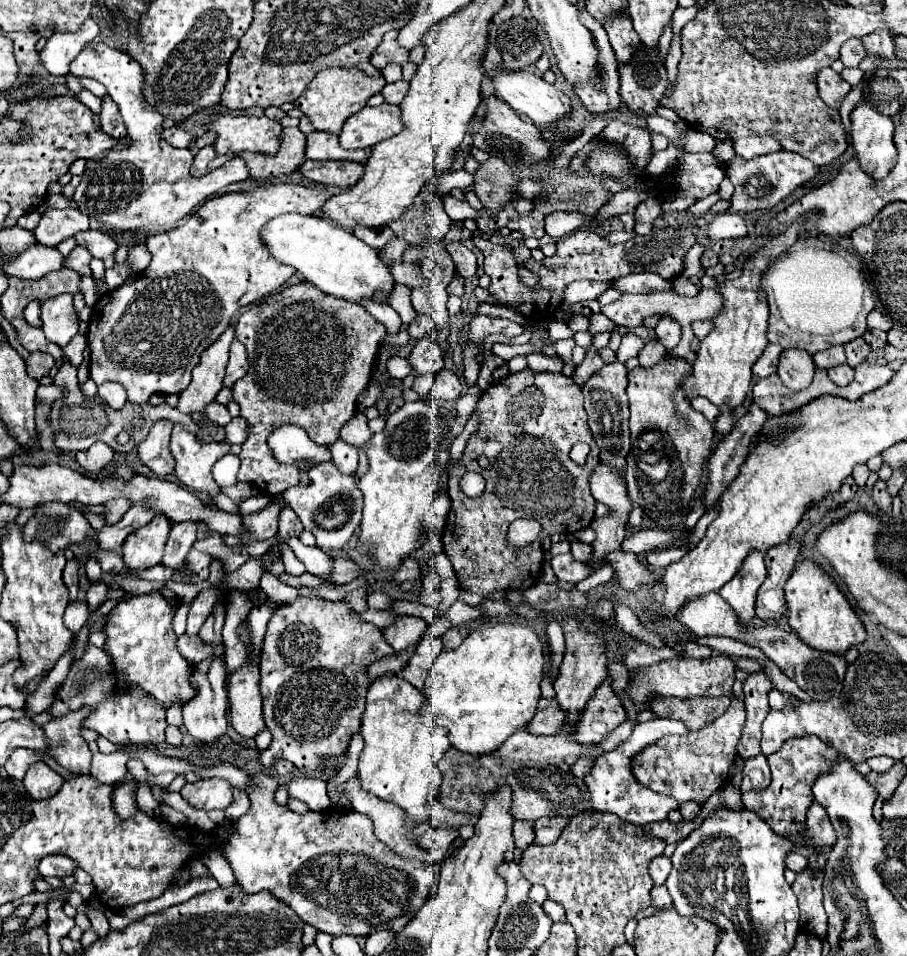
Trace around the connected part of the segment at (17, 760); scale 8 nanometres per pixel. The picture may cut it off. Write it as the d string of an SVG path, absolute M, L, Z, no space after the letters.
M15 749L7 763L3 765L5 771L11 775L16 781L22 781L29 769L29 765L33 765L35 761L39 761L39 755L35 751L27 751L27 749Z

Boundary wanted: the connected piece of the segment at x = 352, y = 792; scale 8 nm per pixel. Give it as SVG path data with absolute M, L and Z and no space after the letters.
M357 777L349 779L341 789L349 793L349 797L353 801L353 811L365 813L365 815L369 815L373 819L373 823L375 823L373 831L375 831L377 839L387 843L403 859L429 861L427 851L423 851L423 847L419 847L419 843L415 843L417 835L421 835L429 827L419 825L409 833L405 829L405 825L403 825L403 821L405 821L403 809L399 809L399 807L395 807L395 805L391 805L387 801L381 801L381 799L369 795L367 791L363 791L359 787Z

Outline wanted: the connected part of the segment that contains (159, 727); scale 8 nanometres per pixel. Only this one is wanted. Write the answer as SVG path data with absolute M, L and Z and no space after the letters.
M89 645L85 657L75 663L69 671L67 681L63 683L61 691L55 697L55 703L51 705L49 713L53 717L63 717L67 715L67 709L79 709L83 705L91 705L95 707L95 713L91 713L85 719L85 727L95 729L99 735L107 737L111 743L115 745L129 745L129 743L137 743L137 745L155 745L155 743L163 743L165 741L165 707L153 699L151 695L135 689L131 691L131 695L115 695L109 693L107 689L113 685L115 679L111 679L113 669L111 669L111 659L105 655L103 649Z

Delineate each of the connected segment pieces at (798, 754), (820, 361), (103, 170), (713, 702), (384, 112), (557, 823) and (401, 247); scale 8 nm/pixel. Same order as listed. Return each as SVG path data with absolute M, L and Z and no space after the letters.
M815 735L803 737L803 739L787 739L783 747L767 757L767 763L771 767L771 785L765 791L749 791L743 793L743 803L749 811L755 811L775 833L779 835L795 835L803 829L805 825L805 813L813 801L811 787L815 779L829 769L829 765L835 759L845 759L841 757L831 745L823 743Z
M837 345L837 347L829 347L826 351L816 353L813 359L818 368L827 370L829 367L845 363L845 351L841 345Z
M87 43L71 63L71 73L91 77L107 87L109 97L117 103L119 113L123 115L131 139L129 145L113 147L87 161L81 183L73 195L77 209L85 215L111 225L113 231L119 233L163 233L177 227L177 223L203 201L221 195L227 185L251 177L241 157L229 159L205 177L193 177L190 166L194 156L188 149L175 149L163 141L163 115L143 101L143 73L139 63L127 53L103 43L97 43L93 49L91 43Z
M699 697L699 699L653 699L647 709L655 711L659 717L671 717L683 721L691 731L703 729L707 723L715 721L729 707L729 697Z
M381 103L379 107L363 107L363 111L351 115L339 135L345 149L367 149L383 139L389 139L403 131L399 105Z
M539 819L535 821L535 843L537 845L551 845L559 839L563 833L563 827L567 827L569 819Z
M395 237L393 238L379 253L379 258L383 264L390 266L394 261L402 262L402 255L408 246L408 242L403 238Z

